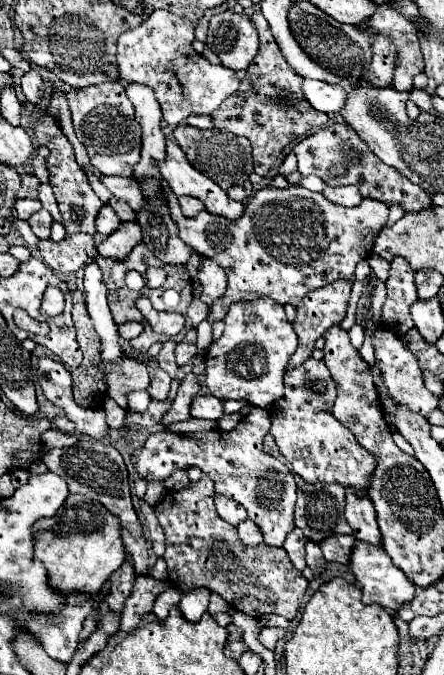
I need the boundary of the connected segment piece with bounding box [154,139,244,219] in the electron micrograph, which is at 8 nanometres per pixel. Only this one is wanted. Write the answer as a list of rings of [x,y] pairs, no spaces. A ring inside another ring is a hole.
[[[166,139],[166,157],[164,157],[162,161],[154,163],[154,165],[156,165],[156,169],[160,171],[162,179],[168,181],[168,185],[170,185],[170,189],[174,191],[176,197],[192,195],[192,197],[200,199],[200,201],[204,203],[204,207],[206,207],[210,213],[222,215],[222,217],[226,217],[226,219],[238,219],[238,217],[244,213],[244,205],[242,205],[242,203],[230,199],[230,197],[226,195],[226,191],[224,191],[220,185],[216,185],[212,179],[208,179],[206,175],[202,175],[198,169],[194,169],[194,167],[188,163],[184,151],[178,147],[176,141]]]

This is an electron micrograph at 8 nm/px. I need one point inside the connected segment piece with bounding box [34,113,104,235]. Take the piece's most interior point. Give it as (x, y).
(71, 188)

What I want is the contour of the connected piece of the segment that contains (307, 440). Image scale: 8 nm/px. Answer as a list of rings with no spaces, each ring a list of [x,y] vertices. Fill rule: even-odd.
[[[314,357],[306,359],[306,363],[302,363],[300,367],[288,369],[284,385],[284,395],[276,403],[272,403],[272,407],[268,407],[268,413],[272,421],[270,433],[276,439],[276,445],[282,455],[288,459],[290,469],[308,483],[342,483],[344,487],[366,491],[376,459],[372,459],[372,455],[356,441],[352,431],[348,431],[348,427],[344,427],[332,415],[337,389],[332,383],[326,363]],[[316,381],[326,385],[322,393],[310,389],[310,383]]]

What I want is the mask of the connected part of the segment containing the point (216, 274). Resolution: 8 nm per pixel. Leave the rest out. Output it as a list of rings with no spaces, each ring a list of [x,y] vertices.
[[[204,257],[202,265],[200,265],[198,279],[202,281],[202,295],[200,295],[200,299],[208,307],[212,307],[214,301],[220,301],[224,297],[224,293],[226,293],[226,273],[212,259]]]

